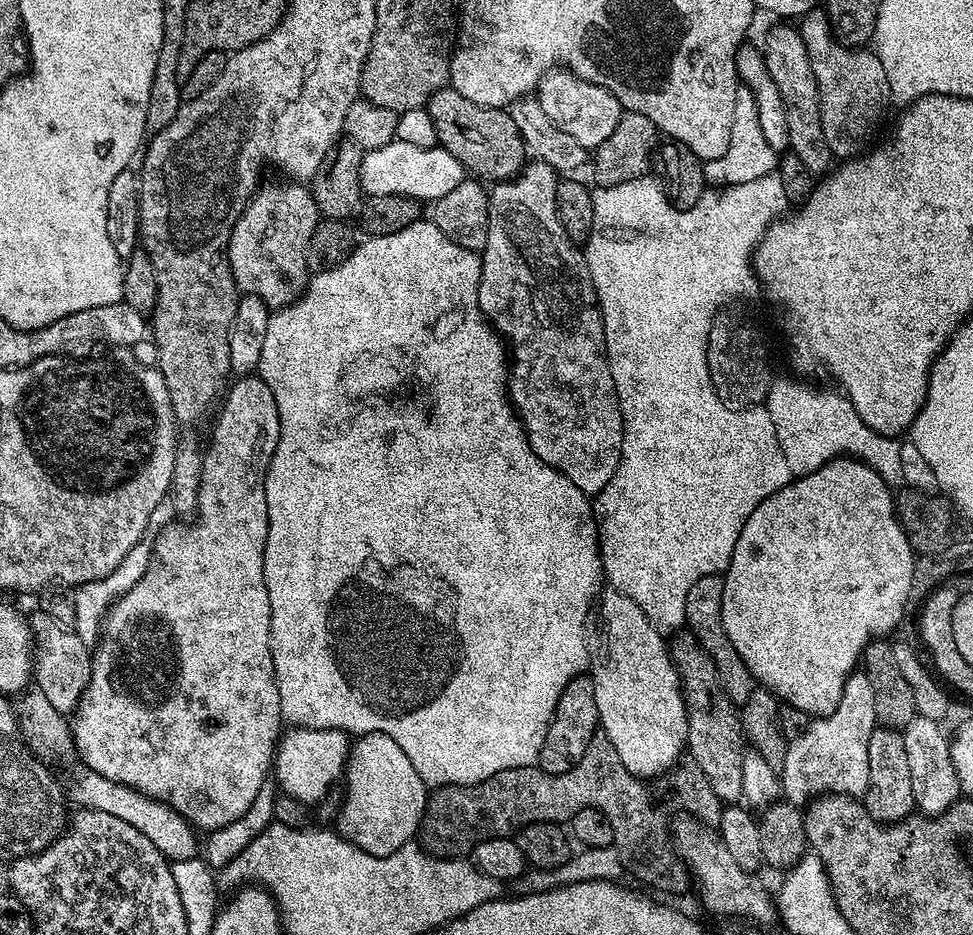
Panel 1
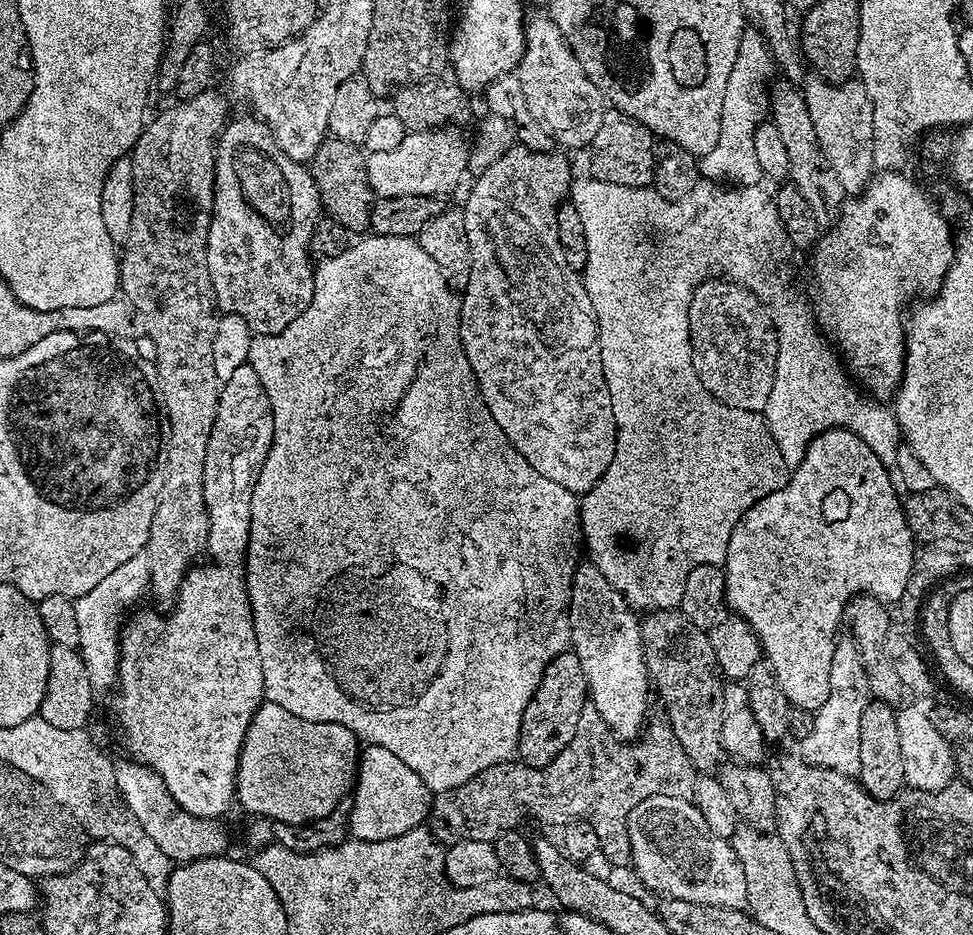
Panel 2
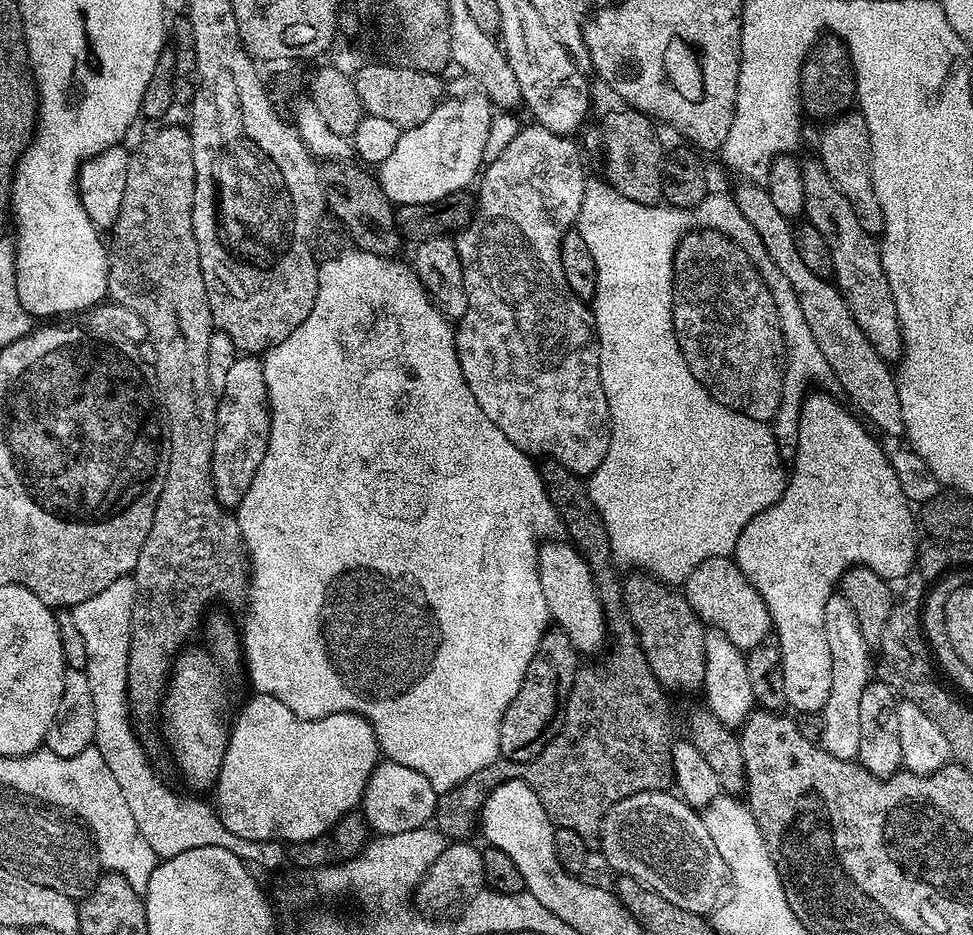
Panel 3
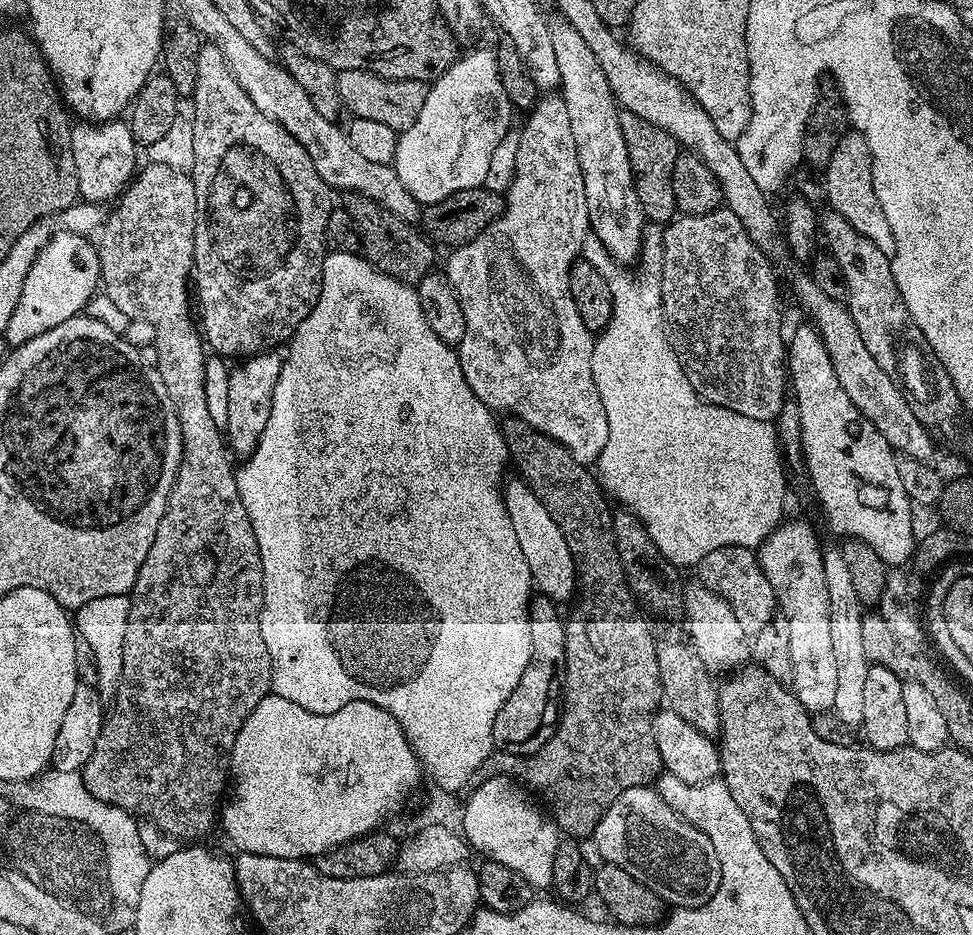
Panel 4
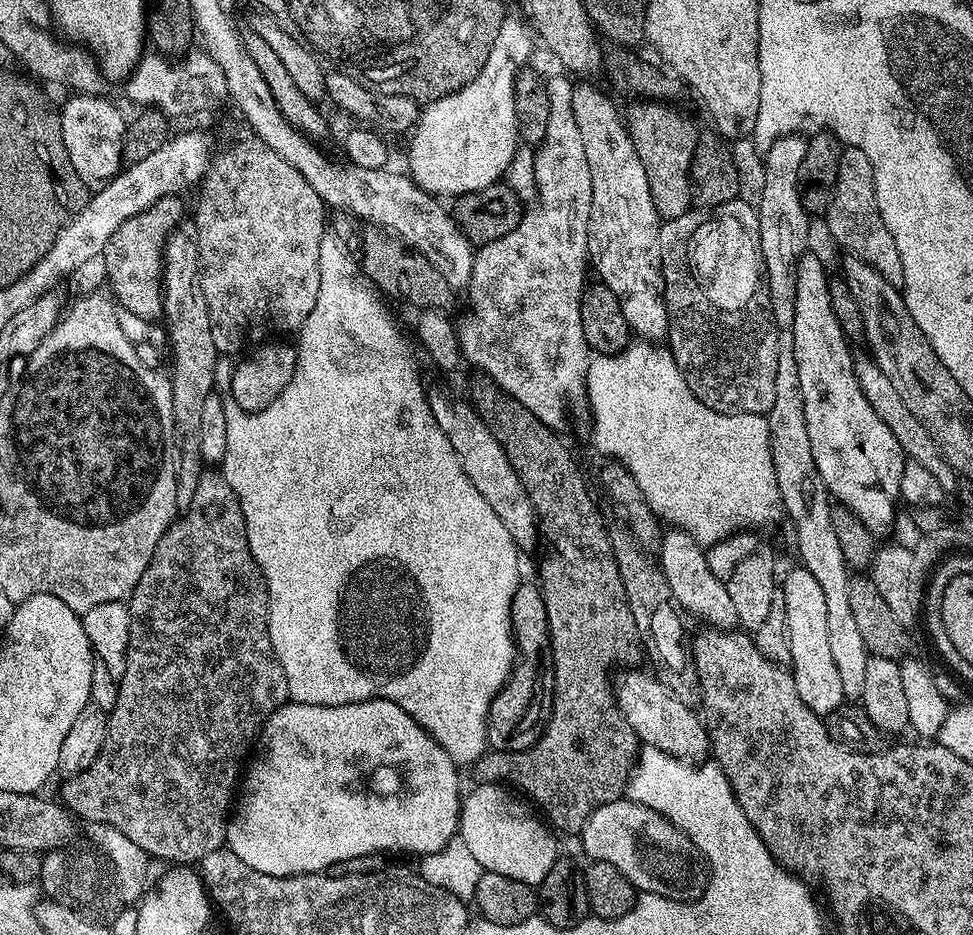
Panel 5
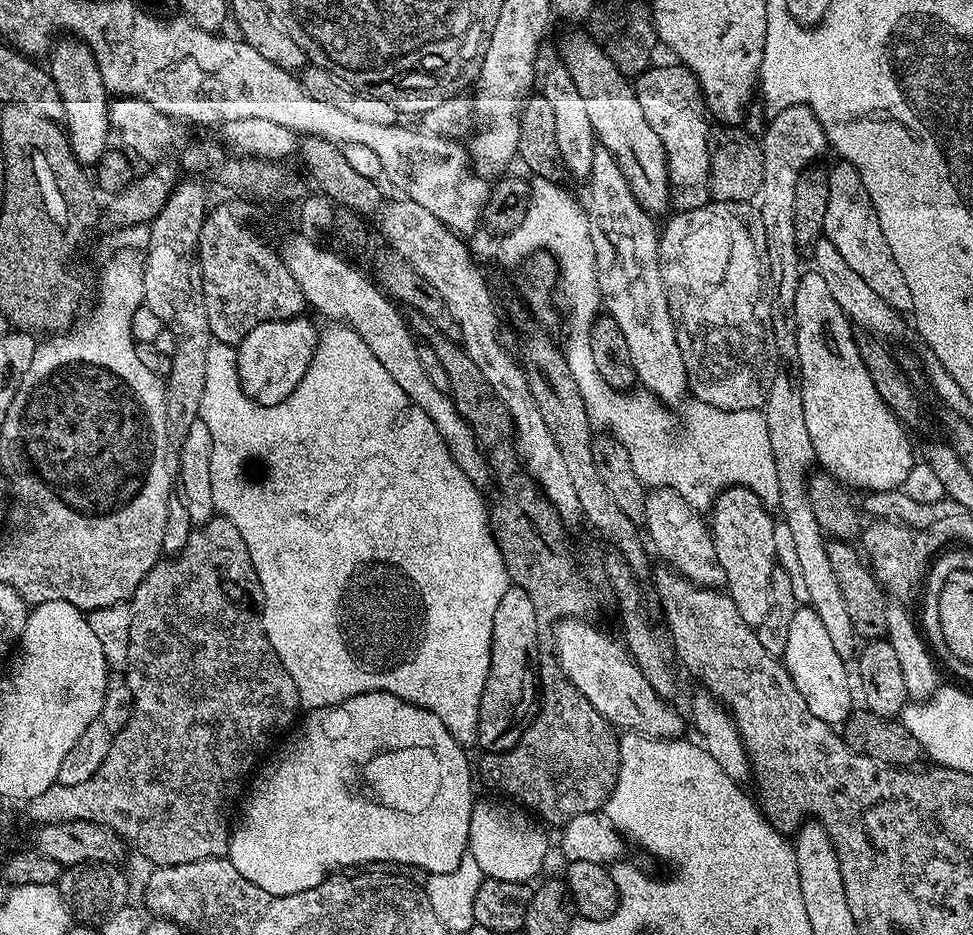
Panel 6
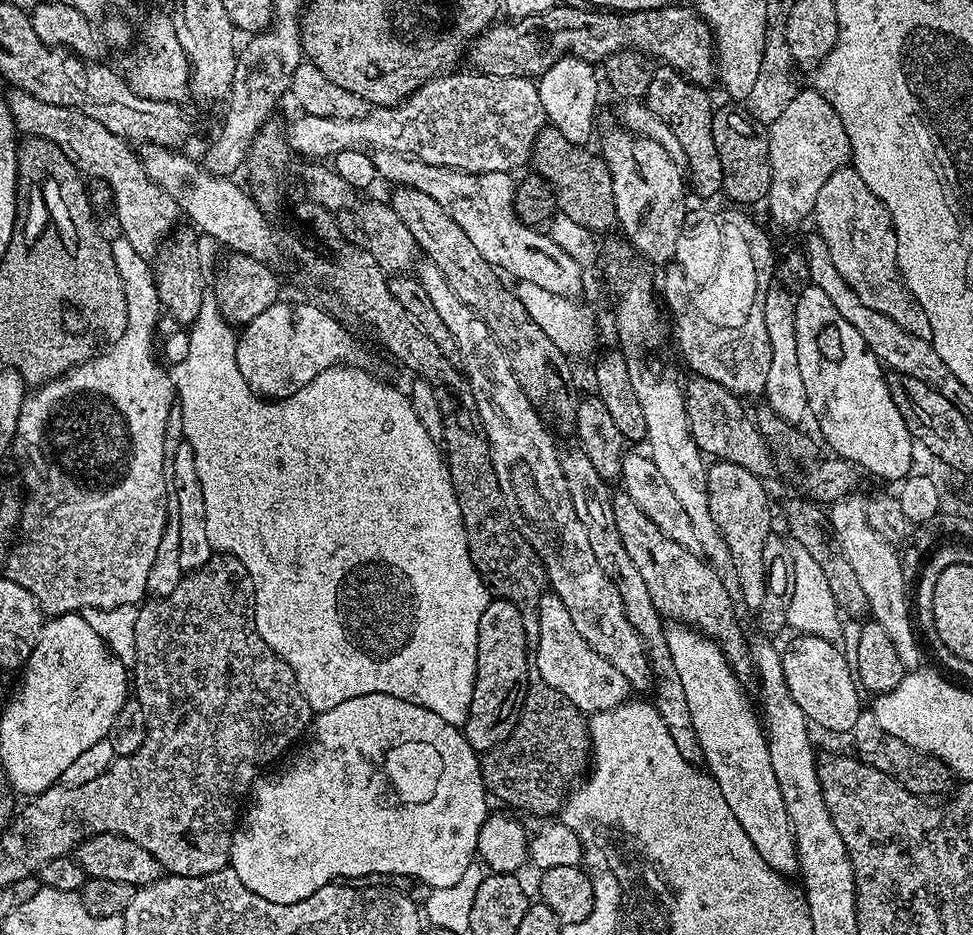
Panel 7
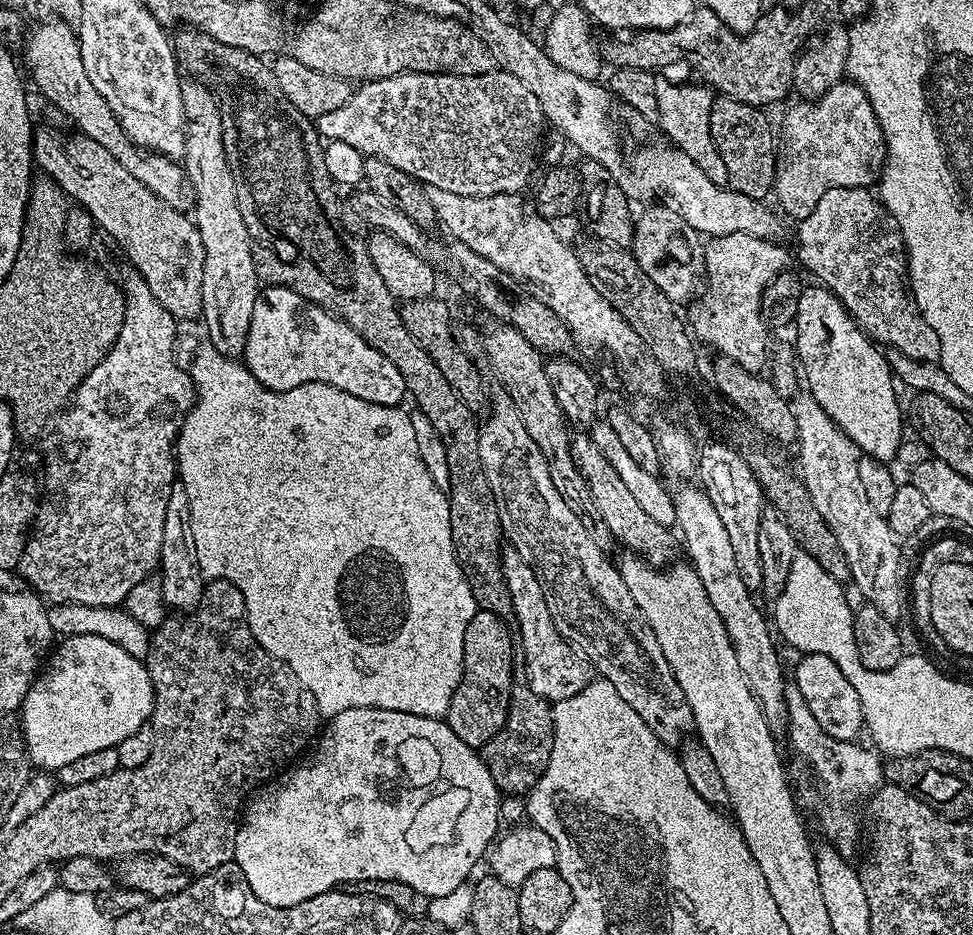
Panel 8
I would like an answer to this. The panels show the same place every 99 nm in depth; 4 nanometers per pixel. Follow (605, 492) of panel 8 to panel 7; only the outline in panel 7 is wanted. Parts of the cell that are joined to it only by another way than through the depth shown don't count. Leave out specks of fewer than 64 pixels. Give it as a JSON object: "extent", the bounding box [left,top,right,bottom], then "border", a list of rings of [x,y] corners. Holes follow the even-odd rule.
{"extent":[610,491,754,678],"border":[[[617,491],[610,503],[614,522],[618,525],[618,534],[622,534],[622,546],[634,558],[634,567],[642,573],[642,582],[646,582],[646,591],[650,593],[650,602],[659,610],[665,621],[683,624],[694,628],[715,642],[724,652],[736,675],[747,678],[753,675],[754,665],[750,651],[749,637],[744,637],[744,628],[736,617],[736,608],[732,605],[732,596],[724,585],[719,571],[713,568],[703,555],[693,549],[674,542],[674,538],[666,538],[646,514],[634,503],[627,492]]]}

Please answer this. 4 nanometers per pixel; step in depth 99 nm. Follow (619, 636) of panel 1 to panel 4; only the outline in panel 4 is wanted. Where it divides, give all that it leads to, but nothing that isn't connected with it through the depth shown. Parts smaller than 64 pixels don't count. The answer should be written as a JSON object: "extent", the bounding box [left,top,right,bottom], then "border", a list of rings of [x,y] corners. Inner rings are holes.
{"extent":[503,478,577,601],"border":[[[515,478],[503,485],[504,509],[514,526],[514,536],[518,538],[518,550],[522,550],[522,558],[526,558],[526,566],[532,575],[535,591],[551,600],[571,601],[577,595],[576,563],[570,554],[570,546],[566,546],[566,538],[562,538],[562,530],[558,530],[558,522],[550,518],[550,510],[538,502],[532,489],[523,479]]]}

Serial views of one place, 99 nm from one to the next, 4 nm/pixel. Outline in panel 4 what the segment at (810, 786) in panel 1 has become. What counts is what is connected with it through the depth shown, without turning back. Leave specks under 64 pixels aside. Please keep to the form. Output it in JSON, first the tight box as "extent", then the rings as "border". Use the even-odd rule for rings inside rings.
{"extent":[824,546,869,726],"border":[[[834,546],[824,552],[824,573],[828,591],[828,633],[838,670],[838,691],[834,693],[831,711],[835,712],[841,724],[859,726],[862,722],[862,689],[869,666],[866,650],[862,647],[862,618],[866,612],[854,590],[854,581],[850,578],[849,567],[839,547]]]}

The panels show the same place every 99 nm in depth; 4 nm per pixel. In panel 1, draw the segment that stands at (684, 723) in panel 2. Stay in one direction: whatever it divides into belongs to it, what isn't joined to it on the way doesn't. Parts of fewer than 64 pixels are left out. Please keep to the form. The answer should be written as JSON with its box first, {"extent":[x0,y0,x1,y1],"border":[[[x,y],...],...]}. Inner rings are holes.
{"extent":[670,630,746,801],"border":[[[680,630],[673,636],[676,637],[670,640],[672,664],[680,676],[684,705],[688,715],[687,755],[701,768],[702,773],[709,779],[711,789],[721,801],[739,801],[742,797],[742,762],[746,755],[746,741],[740,727],[737,709],[734,707],[732,699],[724,693],[724,685],[720,682],[720,671],[714,666],[714,658],[710,658],[710,654],[700,645],[696,635],[687,630]]]}

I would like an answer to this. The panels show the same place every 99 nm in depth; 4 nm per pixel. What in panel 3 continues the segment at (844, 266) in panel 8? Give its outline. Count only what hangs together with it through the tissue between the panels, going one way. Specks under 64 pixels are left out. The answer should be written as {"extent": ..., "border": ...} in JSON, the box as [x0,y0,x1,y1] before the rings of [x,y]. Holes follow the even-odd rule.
{"extent":[819,110,884,234],"border":[[[849,110],[842,116],[823,125],[824,133],[820,136],[819,163],[830,174],[830,178],[850,198],[850,206],[860,219],[860,225],[867,232],[880,234],[884,231],[884,215],[882,206],[878,206],[878,198],[872,189],[872,147],[870,146],[870,134],[859,111]]]}

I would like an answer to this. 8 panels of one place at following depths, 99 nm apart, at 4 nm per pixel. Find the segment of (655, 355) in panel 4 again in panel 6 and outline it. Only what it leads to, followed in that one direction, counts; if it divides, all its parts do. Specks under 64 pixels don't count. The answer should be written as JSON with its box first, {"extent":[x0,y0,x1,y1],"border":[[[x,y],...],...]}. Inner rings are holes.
{"extent":[567,353,779,514],"border":[[[591,353],[582,354],[580,360],[567,360],[567,366],[574,382],[577,383],[578,390],[581,391],[593,427],[607,430],[618,438],[618,442],[622,442],[622,446],[626,446],[630,462],[634,462],[634,474],[638,474],[638,478],[649,489],[672,488],[678,494],[682,494],[682,498],[686,498],[686,502],[690,502],[690,506],[701,514],[711,509],[716,497],[725,488],[733,486],[749,488],[751,492],[758,494],[760,501],[769,510],[779,509],[778,466],[774,462],[774,450],[770,450],[770,430],[766,430],[766,418],[761,409],[727,412],[693,399],[688,402],[690,404],[683,405],[684,413],[675,424],[664,413],[667,412],[665,405],[651,392],[640,388],[621,390],[610,386],[600,374]]]}

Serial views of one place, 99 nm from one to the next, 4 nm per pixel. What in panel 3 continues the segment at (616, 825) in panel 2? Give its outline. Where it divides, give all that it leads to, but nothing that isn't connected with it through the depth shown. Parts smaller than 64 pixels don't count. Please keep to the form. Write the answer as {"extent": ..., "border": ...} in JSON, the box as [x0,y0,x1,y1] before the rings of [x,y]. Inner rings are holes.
{"extent":[434,462,674,846],"border":[[[555,462],[545,463],[542,468],[544,486],[548,489],[548,496],[552,505],[560,513],[563,531],[568,531],[567,539],[582,553],[592,568],[592,577],[596,583],[596,593],[604,607],[604,617],[610,625],[610,647],[608,657],[595,668],[588,664],[577,667],[574,686],[570,690],[568,700],[564,704],[564,722],[554,739],[542,749],[532,760],[495,760],[490,766],[482,766],[478,774],[470,774],[458,786],[449,792],[439,793],[436,801],[436,815],[434,827],[449,841],[464,842],[468,836],[478,828],[480,808],[486,798],[500,784],[507,780],[524,780],[538,794],[546,814],[557,828],[574,830],[590,846],[600,839],[600,828],[604,825],[604,815],[622,798],[630,798],[639,792],[663,792],[671,789],[674,784],[672,776],[672,708],[668,705],[669,693],[654,678],[650,666],[646,662],[646,654],[636,636],[636,629],[628,621],[624,611],[624,589],[622,576],[612,559],[610,542],[606,534],[606,526],[598,514],[598,510],[590,502],[585,481],[575,476],[566,466]]]}

